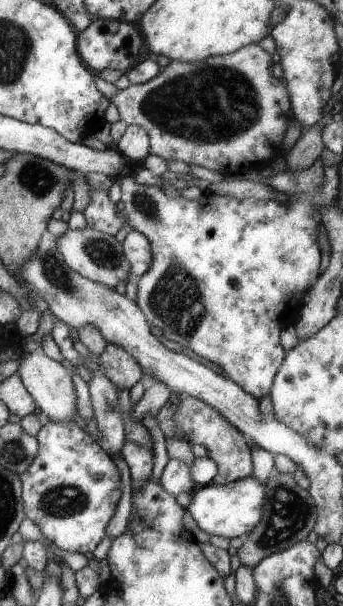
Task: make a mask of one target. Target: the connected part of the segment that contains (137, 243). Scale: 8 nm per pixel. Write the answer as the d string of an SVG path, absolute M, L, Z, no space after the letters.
M135 230L130 231L121 243L123 255L129 264L130 279L134 282L148 272L152 262L152 253L149 242L144 235Z

